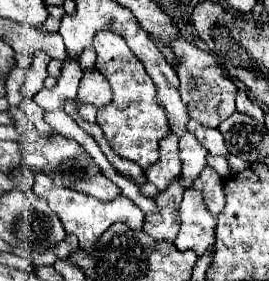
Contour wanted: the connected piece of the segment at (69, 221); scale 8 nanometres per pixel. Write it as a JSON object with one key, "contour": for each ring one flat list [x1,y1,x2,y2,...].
{"contour":[[43,173,35,175,35,189,33,191,35,191,37,197,47,201,51,211,57,213,57,217,63,223,65,233,75,235,79,239,79,247,83,251,91,251,93,243,97,243,97,239,107,231,107,227,111,227,114,223,126,223,131,229,141,229,143,227,145,215,127,197,117,197,109,203,103,203,103,201,97,201,91,195,77,193,77,191,71,191,71,189,65,189,65,187,55,187,55,185,51,185,51,179]]}

